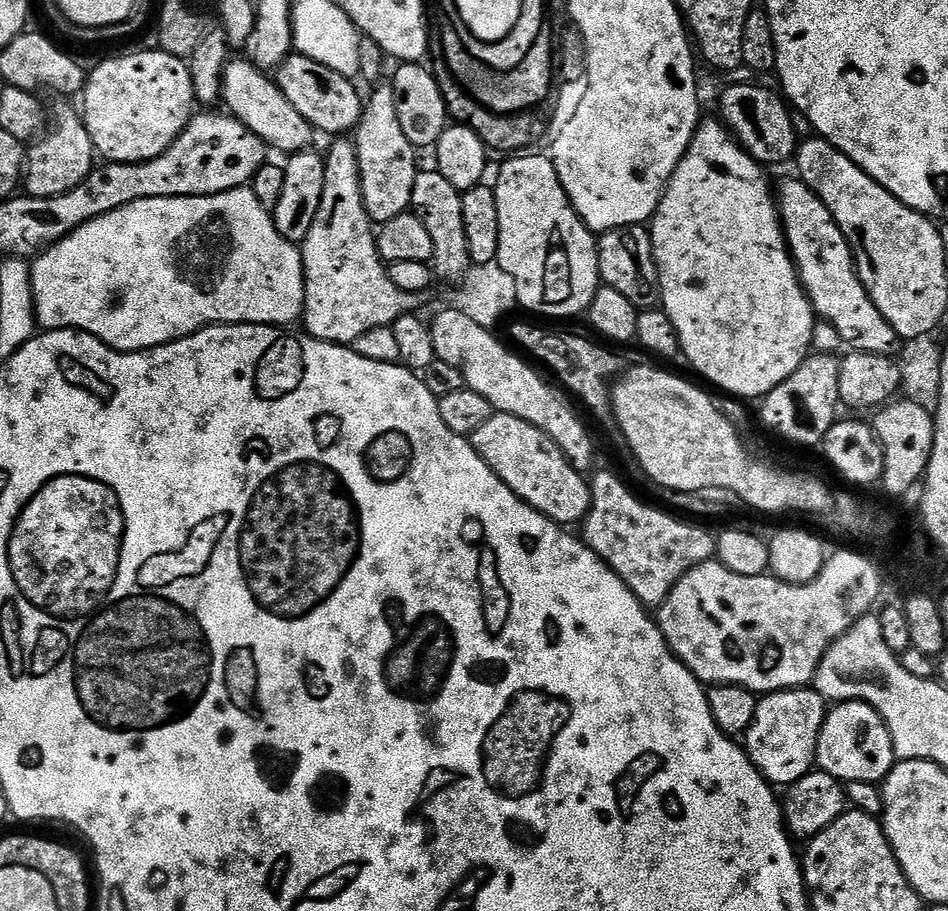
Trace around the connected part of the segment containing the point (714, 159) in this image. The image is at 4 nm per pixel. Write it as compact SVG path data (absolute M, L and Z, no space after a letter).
M705 119L696 129L696 137L692 139L688 153L684 155L684 161L672 176L656 215L650 221L652 253L660 275L662 310L670 318L670 322L674 322L683 359L688 359L696 367L698 375L705 376L710 383L717 384L722 391L729 392L732 396L745 396L746 399L752 400L755 396L757 398L767 396L770 390L786 382L786 378L790 378L790 374L794 374L798 366L802 366L802 362L808 359L818 317L812 303L808 301L808 293L800 282L796 263L792 261L792 254L788 251L788 242L784 238L784 225L780 223L778 200L774 195L774 188L768 185L767 174L764 173L767 171L746 149L740 147L739 140L728 131L727 127L719 119L716 120Z

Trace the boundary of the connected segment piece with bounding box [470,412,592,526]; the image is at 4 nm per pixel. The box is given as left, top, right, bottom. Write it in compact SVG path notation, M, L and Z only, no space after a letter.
M509 412L494 414L490 422L479 430L474 430L470 437L472 449L490 466L490 470L512 491L520 500L525 500L531 508L542 513L547 520L561 526L579 525L587 517L592 508L592 490L587 479L583 480L581 473L569 462L566 454L541 428L534 427L517 416L511 416Z

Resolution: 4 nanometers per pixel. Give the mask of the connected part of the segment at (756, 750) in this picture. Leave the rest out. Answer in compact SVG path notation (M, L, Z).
M815 687L791 688L785 692L769 692L759 697L754 714L754 722L746 733L746 751L754 762L760 774L773 786L791 786L797 784L806 773L813 771L818 750L818 738L822 734L824 720L830 711L823 694L816 691Z

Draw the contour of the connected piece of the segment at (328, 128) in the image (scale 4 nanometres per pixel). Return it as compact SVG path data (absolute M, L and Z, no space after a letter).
M293 54L280 65L274 79L280 85L282 94L290 98L290 106L294 106L294 110L298 110L298 114L302 114L302 118L306 118L317 133L348 134L359 124L365 101L362 96L360 100L359 90L352 85L355 83L349 77L322 66L322 62Z

